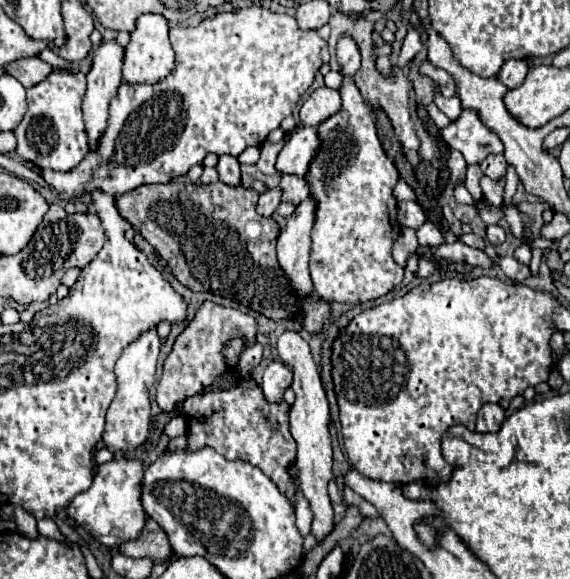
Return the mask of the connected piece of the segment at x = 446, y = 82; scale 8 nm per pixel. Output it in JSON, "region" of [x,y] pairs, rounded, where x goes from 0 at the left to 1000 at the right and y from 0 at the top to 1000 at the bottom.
{"region":[[[742,107],[739,128],[756,131],[756,135],[767,142],[767,149],[774,149],[774,152],[784,159],[784,169],[791,169],[791,166],[802,162],[802,145],[798,145],[795,131],[791,131],[784,121],[774,121],[774,117],[767,117],[767,114],[756,114],[753,107]]]}

